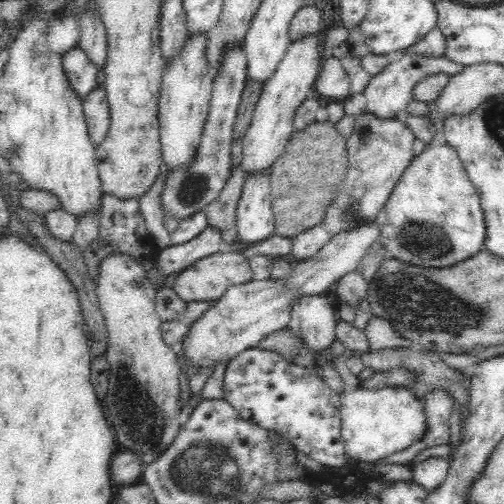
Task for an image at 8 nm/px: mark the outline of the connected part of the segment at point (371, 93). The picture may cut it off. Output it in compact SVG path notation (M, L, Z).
M399 53L392 58L386 68L383 68L377 76L371 78L368 86L361 93L366 99L365 112L382 121L400 119L404 115L409 102L413 100L412 92L422 78L430 74L438 74L438 72L446 72L452 77L459 74L462 69L463 66L448 60L444 56L436 58L428 56L426 58L425 56Z

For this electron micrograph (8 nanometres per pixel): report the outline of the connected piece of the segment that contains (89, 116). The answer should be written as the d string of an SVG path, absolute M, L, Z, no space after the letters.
M104 82L103 84L97 83L83 100L88 132L95 147L102 144L110 129L111 117L108 98Z

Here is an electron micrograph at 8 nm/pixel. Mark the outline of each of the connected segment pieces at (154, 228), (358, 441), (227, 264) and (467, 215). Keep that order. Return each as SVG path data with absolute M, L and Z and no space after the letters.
M162 159L154 182L139 196L139 207L145 217L149 235L160 249L172 244L171 236L164 228L164 213L160 206L160 191L166 171L166 162Z
M403 386L374 390L346 389L340 394L340 400L341 439L349 458L359 462L379 462L386 456L408 448L424 434L424 405Z
M236 251L216 252L195 260L190 266L179 270L173 278L172 290L187 303L208 300L214 302L232 283L245 283L250 280L250 267L247 256Z
M447 143L430 146L405 168L383 210L384 226L377 242L386 247L386 259L395 258L422 266L452 266L458 260L470 258L485 250L486 223L480 197L468 178L458 154Z

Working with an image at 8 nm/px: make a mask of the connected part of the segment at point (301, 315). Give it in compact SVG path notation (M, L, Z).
M298 295L291 300L288 327L315 352L322 352L335 337L337 304L322 295Z

